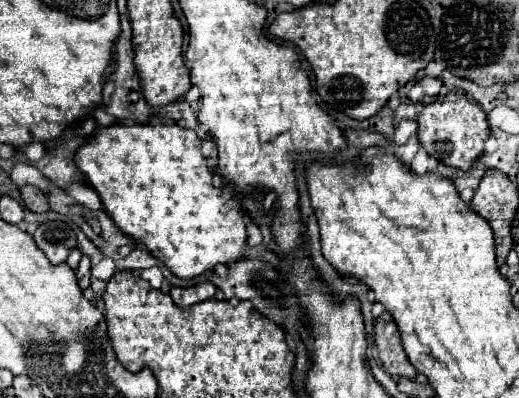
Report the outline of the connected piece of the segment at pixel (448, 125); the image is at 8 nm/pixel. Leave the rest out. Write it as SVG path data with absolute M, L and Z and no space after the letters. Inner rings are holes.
M450 92L444 98L426 104L418 116L420 146L438 162L446 166L456 166L464 172L468 172L476 162L476 158L482 154L488 136L490 136L490 126L484 110L478 104L470 102L464 94Z

